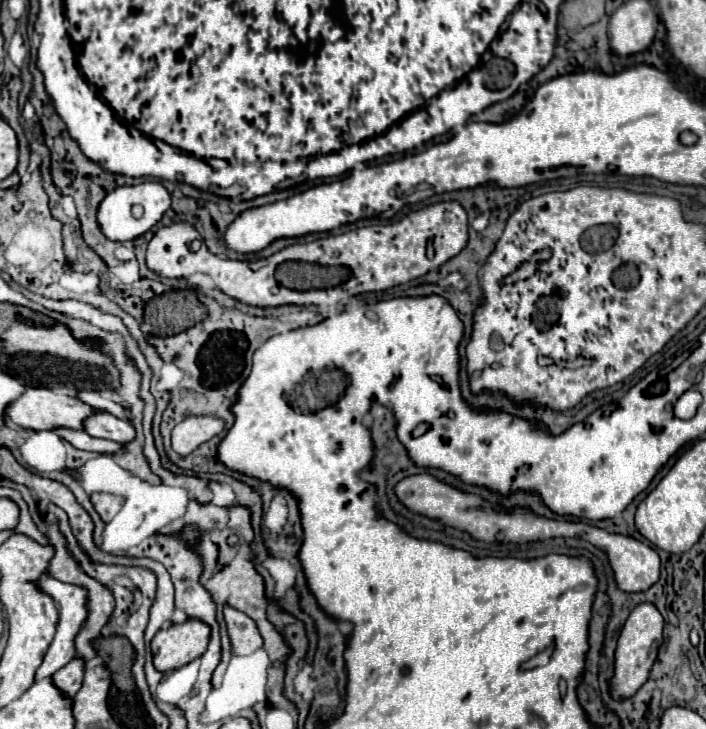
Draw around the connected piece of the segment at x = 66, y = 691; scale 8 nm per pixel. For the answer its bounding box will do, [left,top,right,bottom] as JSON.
[52,660,84,698]

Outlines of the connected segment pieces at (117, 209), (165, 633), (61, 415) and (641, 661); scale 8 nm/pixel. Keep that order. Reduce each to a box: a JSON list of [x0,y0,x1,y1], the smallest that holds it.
[[98,182,170,242],[152,620,210,672],[6,388,94,430],[610,604,664,700]]

